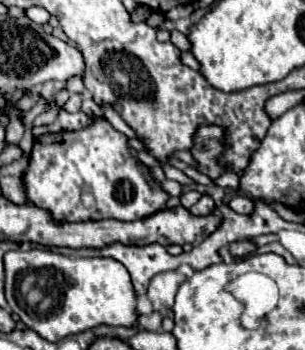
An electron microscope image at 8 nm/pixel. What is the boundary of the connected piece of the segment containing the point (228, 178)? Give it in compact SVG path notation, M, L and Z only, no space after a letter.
M226 172L217 179L210 179L210 183L207 186L220 186L223 188L229 188L233 190L239 190L239 176L232 172Z

